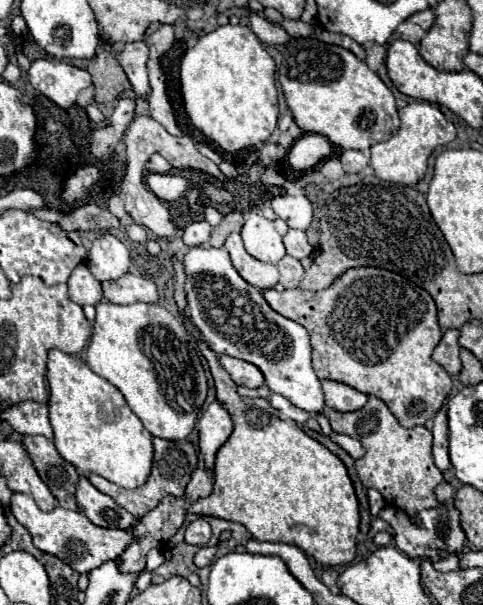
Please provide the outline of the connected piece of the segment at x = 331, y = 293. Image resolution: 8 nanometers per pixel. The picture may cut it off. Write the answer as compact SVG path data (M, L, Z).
M350 268L320 292L308 292L302 288L278 292L270 288L262 294L272 310L288 316L308 330L312 344L312 368L320 380L338 380L364 394L378 396L404 428L426 424L438 414L448 398L452 378L438 362L432 360L432 352L442 338L436 304L426 290L408 282L400 274L382 268Z

